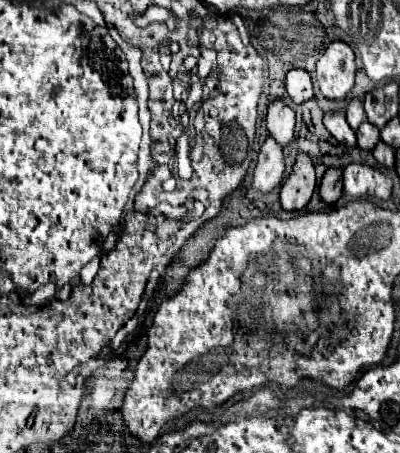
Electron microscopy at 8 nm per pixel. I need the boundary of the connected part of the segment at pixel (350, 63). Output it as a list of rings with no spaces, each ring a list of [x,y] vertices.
[[[342,40],[332,42],[316,62],[316,80],[324,98],[344,100],[354,88],[354,72],[356,64],[352,48]]]

